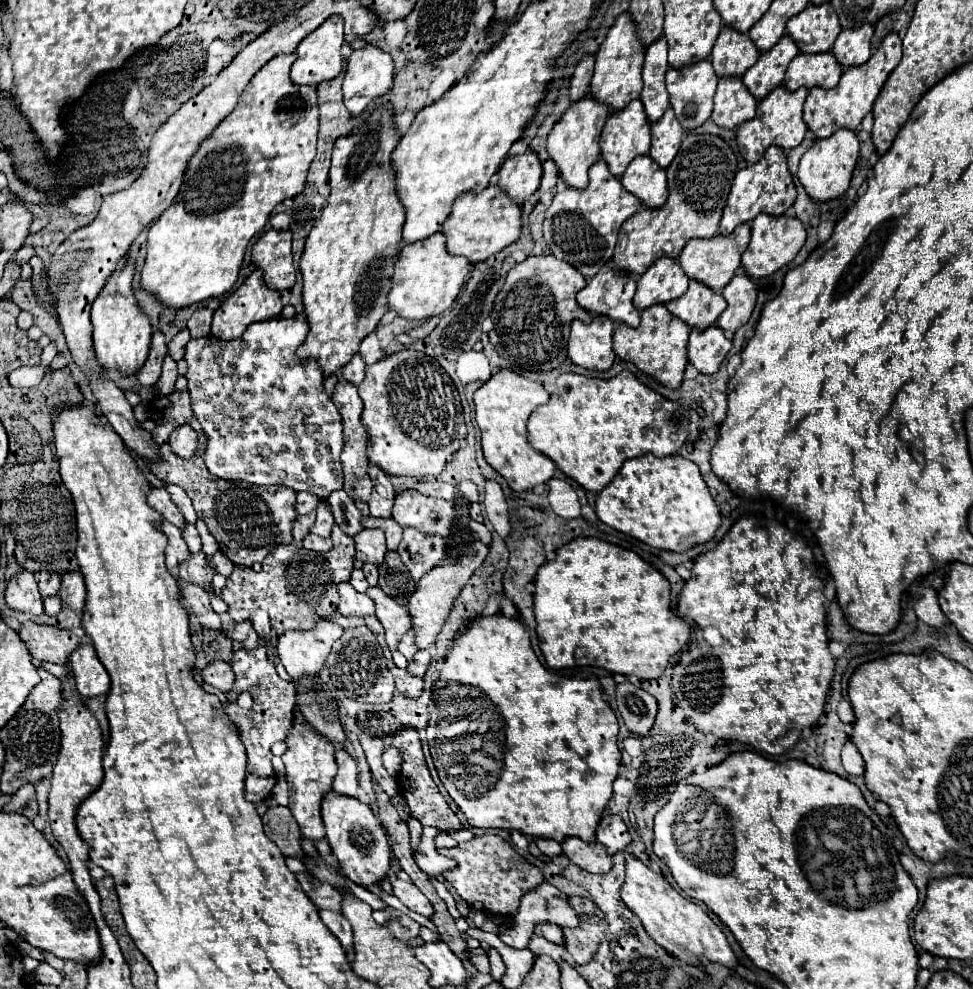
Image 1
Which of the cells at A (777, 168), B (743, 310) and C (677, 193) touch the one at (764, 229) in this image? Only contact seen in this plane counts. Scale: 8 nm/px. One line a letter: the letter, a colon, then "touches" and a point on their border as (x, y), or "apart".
A: touches (767, 213)
B: touches (748, 274)
C: apart

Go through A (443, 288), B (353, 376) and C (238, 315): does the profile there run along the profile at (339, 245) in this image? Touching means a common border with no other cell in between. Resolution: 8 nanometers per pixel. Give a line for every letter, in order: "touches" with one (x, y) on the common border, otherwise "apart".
A: touches (390, 277)
B: touches (347, 362)
C: apart

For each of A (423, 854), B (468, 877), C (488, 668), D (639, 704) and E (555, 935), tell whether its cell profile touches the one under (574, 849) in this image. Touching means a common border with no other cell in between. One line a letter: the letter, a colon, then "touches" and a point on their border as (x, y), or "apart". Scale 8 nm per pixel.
A: apart
B: apart
C: touches (579, 837)
D: apart
E: apart

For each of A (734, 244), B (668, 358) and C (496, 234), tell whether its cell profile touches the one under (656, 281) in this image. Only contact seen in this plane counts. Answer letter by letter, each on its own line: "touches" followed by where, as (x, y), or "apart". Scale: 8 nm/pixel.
A: touches (683, 269)
B: touches (652, 304)
C: apart

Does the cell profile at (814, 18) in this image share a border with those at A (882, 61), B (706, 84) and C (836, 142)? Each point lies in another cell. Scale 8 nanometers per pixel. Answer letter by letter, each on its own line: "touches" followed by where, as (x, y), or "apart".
A: apart
B: apart
C: apart

